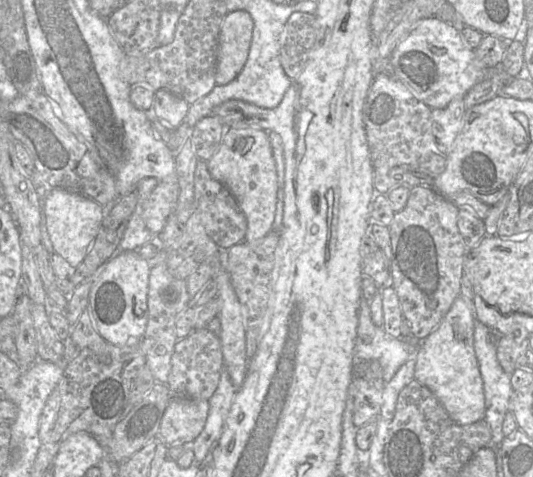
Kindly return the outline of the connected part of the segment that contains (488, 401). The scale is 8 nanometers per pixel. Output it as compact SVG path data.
M474 318L473 347L483 382L485 399L484 420L489 425L492 441L500 445L504 435L504 416L511 411L511 374L503 371L497 360L497 346L490 342L487 326Z

